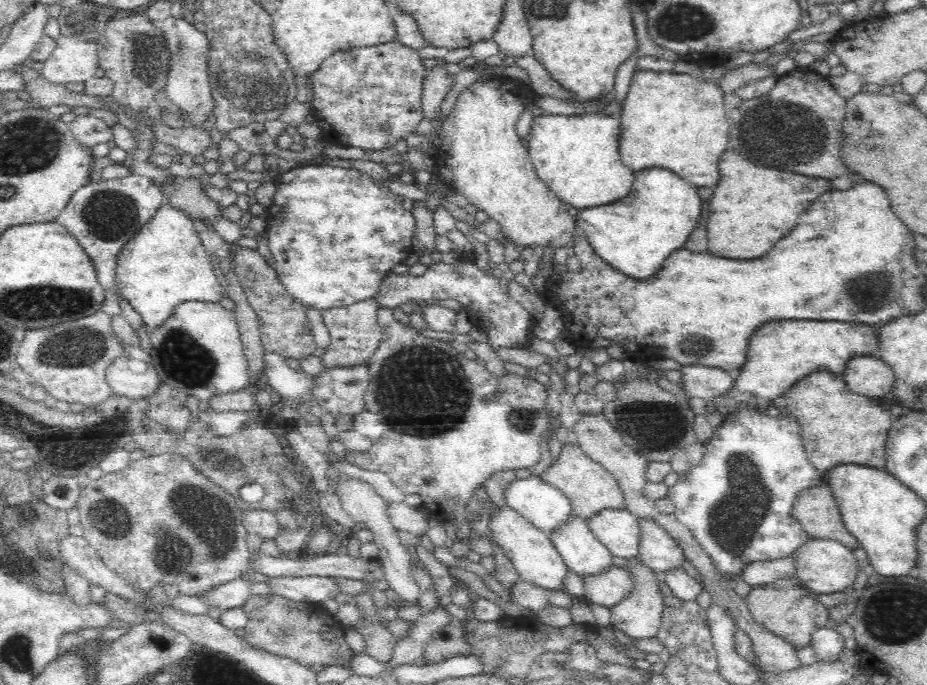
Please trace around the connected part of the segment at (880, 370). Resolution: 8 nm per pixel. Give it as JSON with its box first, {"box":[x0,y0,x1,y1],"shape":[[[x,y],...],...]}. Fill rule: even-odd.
{"box":[842,355,896,401],"shape":[[[876,355],[856,356],[848,360],[842,378],[848,390],[854,394],[878,401],[892,392],[896,382],[892,369],[886,363],[878,360]]]}

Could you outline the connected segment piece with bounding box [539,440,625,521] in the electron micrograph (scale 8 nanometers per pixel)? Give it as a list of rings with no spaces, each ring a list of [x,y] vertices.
[[[575,440],[562,446],[560,456],[539,477],[550,486],[561,490],[570,499],[574,514],[586,521],[608,508],[612,510],[624,508],[625,498],[618,481],[599,462],[594,462],[586,456]]]

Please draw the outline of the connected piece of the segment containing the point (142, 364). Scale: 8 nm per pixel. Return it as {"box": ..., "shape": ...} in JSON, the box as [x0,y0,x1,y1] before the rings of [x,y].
{"box":[106,346,162,400],"shape":[[[148,346],[126,352],[115,358],[106,372],[114,394],[130,400],[149,399],[162,383],[151,362]]]}

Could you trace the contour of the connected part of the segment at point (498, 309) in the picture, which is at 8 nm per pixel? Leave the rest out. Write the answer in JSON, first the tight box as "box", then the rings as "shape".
{"box":[373,262,535,348],"shape":[[[438,262],[431,264],[423,276],[390,272],[384,277],[373,299],[378,303],[379,308],[394,310],[410,302],[423,306],[432,298],[454,299],[461,302],[462,310],[467,313],[471,326],[486,333],[488,344],[492,348],[522,348],[527,342],[527,337],[532,335],[535,320],[520,303],[510,299],[506,278],[494,278],[480,273],[476,262],[456,262],[451,265]]]}

